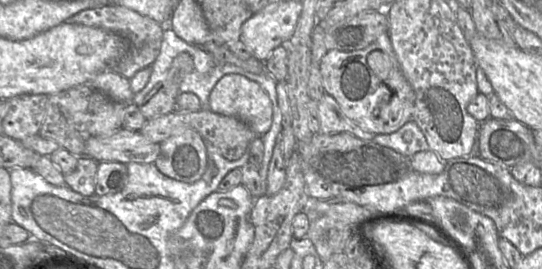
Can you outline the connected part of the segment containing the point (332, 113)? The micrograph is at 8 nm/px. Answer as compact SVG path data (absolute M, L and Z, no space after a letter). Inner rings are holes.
M324 94L318 104L319 133L347 132L362 140L373 140L376 134L363 130L347 118L333 97Z

